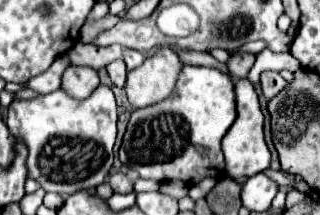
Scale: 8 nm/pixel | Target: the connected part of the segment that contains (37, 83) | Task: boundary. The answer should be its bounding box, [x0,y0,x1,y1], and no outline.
[24,54,70,94]

